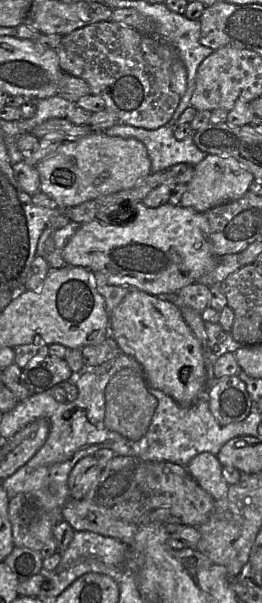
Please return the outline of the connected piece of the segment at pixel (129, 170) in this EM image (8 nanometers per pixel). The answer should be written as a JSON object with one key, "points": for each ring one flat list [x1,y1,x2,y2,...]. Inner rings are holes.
{"points":[[95,131,75,141,63,142,53,154,40,161,36,168,40,176,40,192,51,197,58,207,72,208,132,188,139,180,151,174,151,160,141,141]]}

